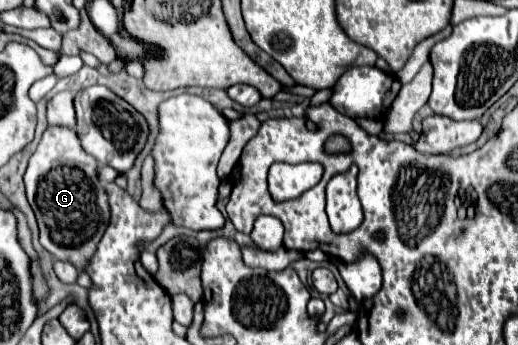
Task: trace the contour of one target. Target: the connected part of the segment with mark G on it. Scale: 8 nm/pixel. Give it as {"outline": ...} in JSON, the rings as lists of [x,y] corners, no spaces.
{"outline":[[[49,126],[29,160],[25,172],[29,204],[37,216],[41,244],[57,260],[71,262],[77,270],[85,270],[93,258],[99,238],[111,222],[109,194],[99,184],[97,160],[87,154],[75,130],[65,126]]]}

